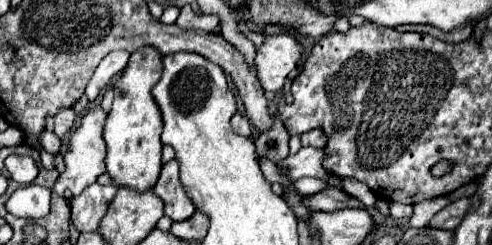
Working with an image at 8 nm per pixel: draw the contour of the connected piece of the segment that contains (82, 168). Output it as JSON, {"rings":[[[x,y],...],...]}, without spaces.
{"rings":[[[92,107],[80,121],[80,127],[72,133],[70,143],[68,143],[68,151],[64,155],[64,163],[66,163],[66,171],[60,173],[54,191],[60,196],[64,195],[66,189],[72,191],[74,197],[78,197],[86,187],[90,187],[92,183],[96,183],[96,179],[106,171],[106,143],[102,137],[104,131],[104,121],[106,121],[106,113],[100,107]]]}

